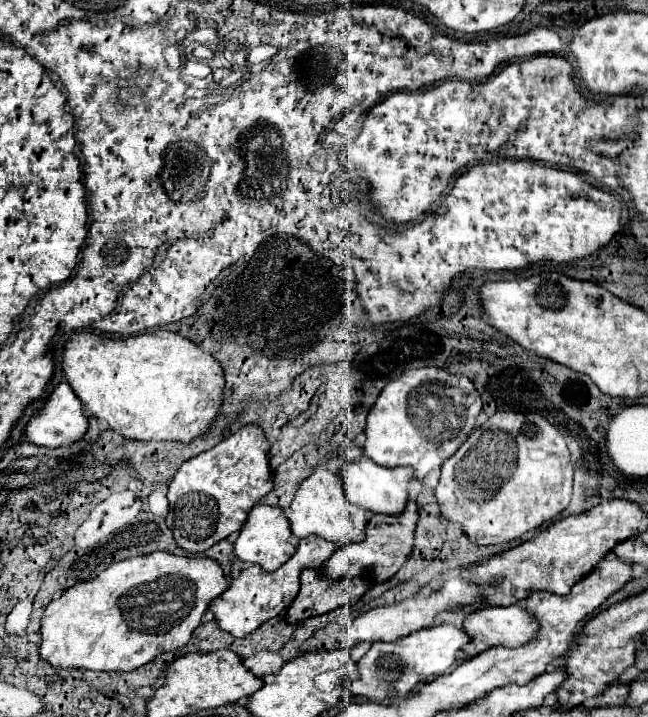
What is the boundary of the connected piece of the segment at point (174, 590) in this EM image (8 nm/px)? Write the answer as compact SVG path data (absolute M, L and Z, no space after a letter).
M154 551L154 553L148 553L148 555L138 555L138 557L130 557L126 561L116 561L114 565L110 565L110 569L102 571L98 577L90 579L90 581L82 581L82 583L76 583L72 585L70 589L66 589L58 599L50 601L44 615L42 615L42 627L40 627L40 633L42 633L42 645L40 645L40 657L46 659L50 665L54 667L60 667L60 669L96 669L96 671L134 671L146 663L150 663L152 659L156 659L158 655L162 653L168 653L168 651L180 651L186 647L186 643L190 641L192 637L192 631L202 623L202 617L204 613L208 611L208 605L218 597L222 595L226 589L230 587L222 567L210 559L210 557L180 557L180 555L172 555L172 553L166 553L166 551Z

